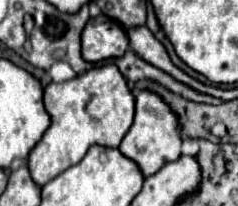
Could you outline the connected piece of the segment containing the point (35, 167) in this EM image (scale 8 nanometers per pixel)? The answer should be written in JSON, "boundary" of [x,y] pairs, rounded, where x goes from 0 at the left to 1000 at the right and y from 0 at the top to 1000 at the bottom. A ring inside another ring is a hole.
{"boundary":[[[483,316],[399,325],[324,364],[315,383],[265,403],[206,403],[181,432],[189,529],[214,568],[206,626],[181,646],[172,684],[113,752],[113,811],[130,869],[181,908],[223,859],[332,791],[382,704],[500,714],[525,636],[559,597],[567,481],[534,432],[525,374],[492,345]]]}

